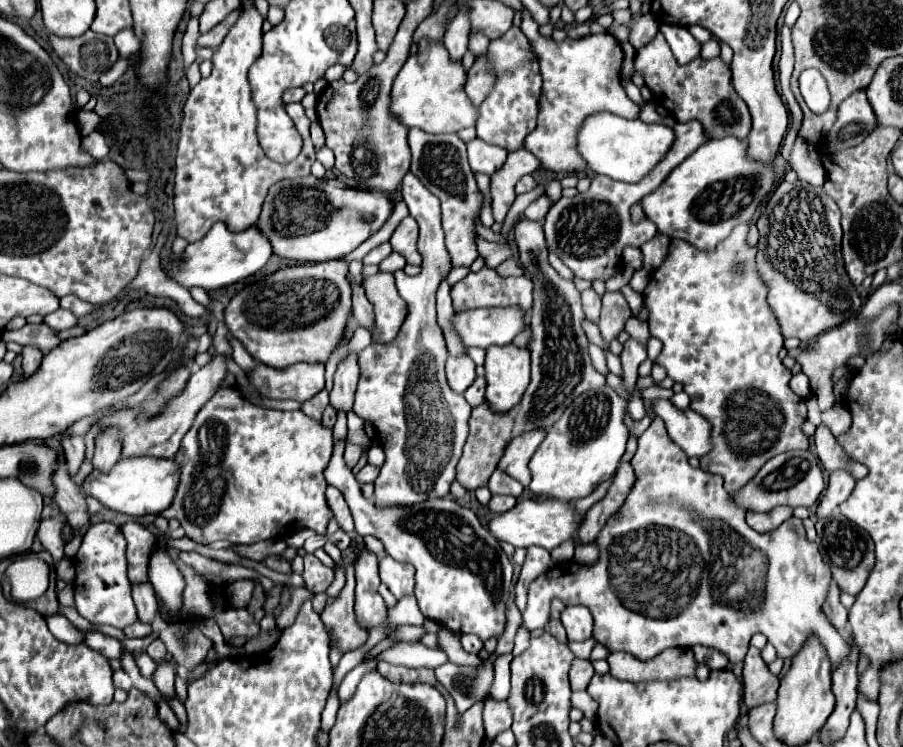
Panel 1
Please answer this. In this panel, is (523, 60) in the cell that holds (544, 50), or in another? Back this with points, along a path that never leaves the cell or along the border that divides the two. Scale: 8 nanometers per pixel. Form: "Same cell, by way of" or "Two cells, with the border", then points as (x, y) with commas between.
Two cells, with the border (519, 27), (526, 36), (526, 39), (528, 39), (530, 49), (538, 60), (540, 75), (543, 79), (541, 95), (538, 101), (537, 125), (524, 140)

